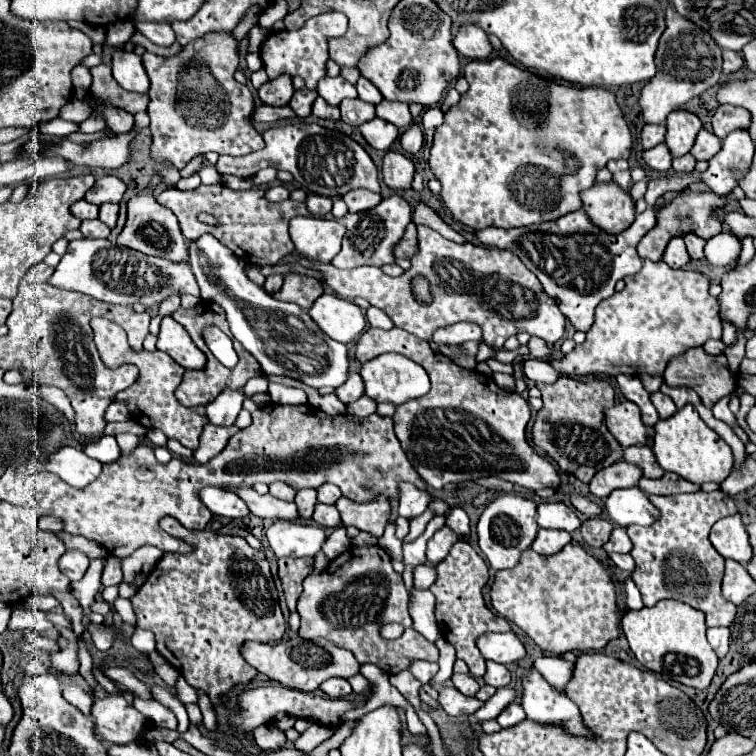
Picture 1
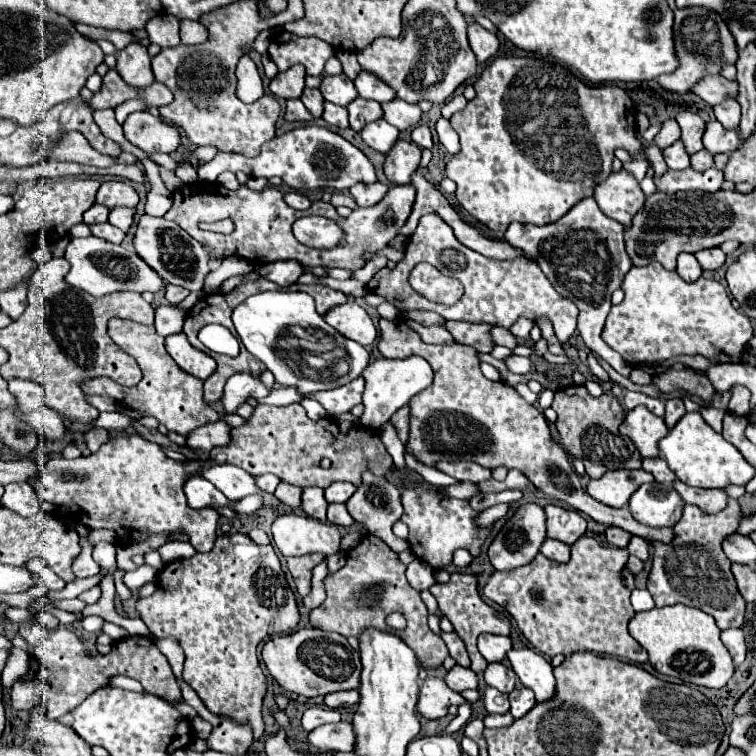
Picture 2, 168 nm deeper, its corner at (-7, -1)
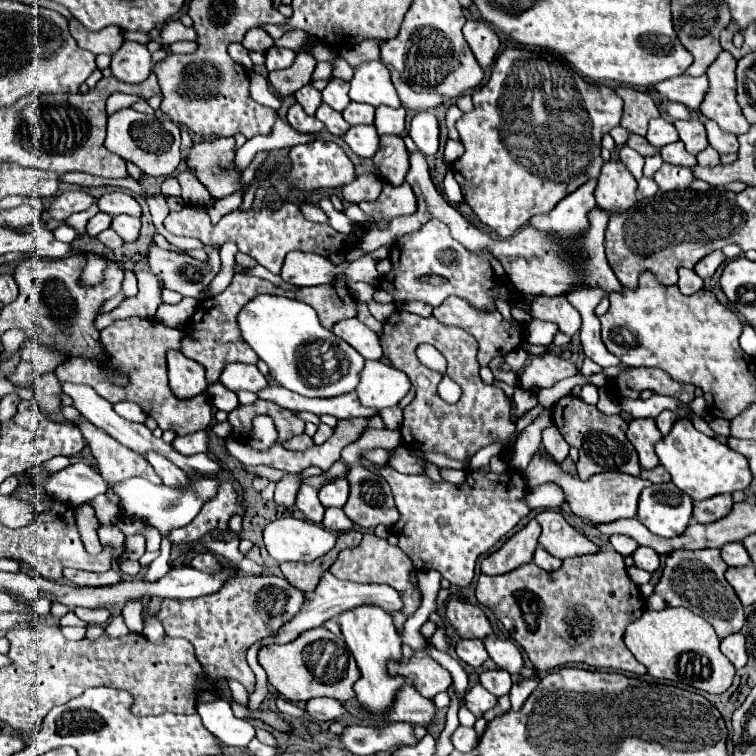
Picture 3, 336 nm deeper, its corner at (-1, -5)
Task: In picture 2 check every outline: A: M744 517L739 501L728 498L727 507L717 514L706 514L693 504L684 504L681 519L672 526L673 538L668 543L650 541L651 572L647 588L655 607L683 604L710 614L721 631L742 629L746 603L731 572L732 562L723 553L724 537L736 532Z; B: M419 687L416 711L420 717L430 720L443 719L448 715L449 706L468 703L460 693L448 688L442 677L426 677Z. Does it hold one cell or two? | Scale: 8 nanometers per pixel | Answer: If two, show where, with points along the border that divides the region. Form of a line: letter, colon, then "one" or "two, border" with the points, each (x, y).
A: one
B: one

